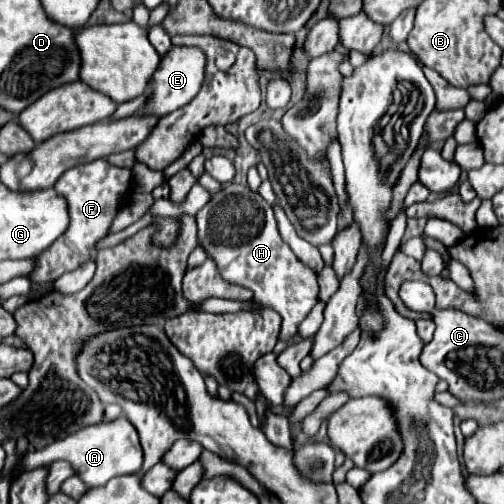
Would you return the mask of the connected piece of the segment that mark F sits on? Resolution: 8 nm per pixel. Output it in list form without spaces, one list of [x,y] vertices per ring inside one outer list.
[[[96,159],[86,165],[76,165],[62,173],[62,177],[56,181],[54,189],[68,199],[68,211],[70,211],[70,225],[66,233],[52,243],[42,255],[36,259],[36,269],[32,271],[34,283],[50,281],[54,283],[62,273],[76,269],[84,261],[92,257],[92,247],[96,241],[108,235],[108,227],[118,213],[124,195],[130,191],[132,173],[126,167],[114,167],[106,159]]]

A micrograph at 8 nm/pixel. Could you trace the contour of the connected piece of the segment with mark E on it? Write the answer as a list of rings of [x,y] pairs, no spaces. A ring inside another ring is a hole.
[[[174,47],[168,55],[162,57],[160,61],[160,67],[156,69],[150,85],[154,87],[152,89],[152,95],[144,107],[144,115],[168,115],[184,105],[188,105],[196,93],[200,91],[200,85],[204,81],[204,63],[206,63],[206,55],[202,49],[196,49],[196,47]]]

